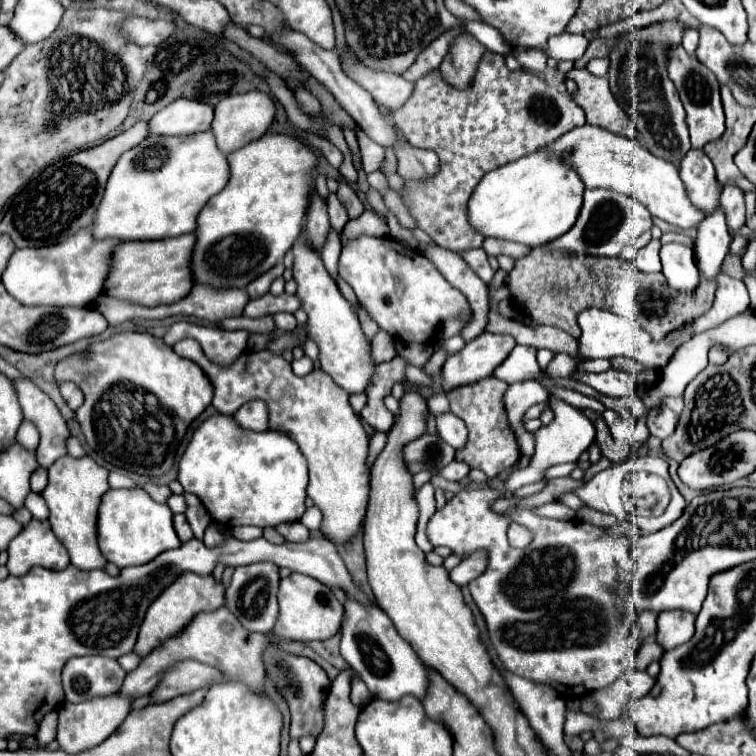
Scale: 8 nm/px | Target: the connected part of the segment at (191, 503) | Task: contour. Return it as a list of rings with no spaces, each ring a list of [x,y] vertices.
[[[185,493],[185,499],[187,499],[187,521],[193,529],[193,535],[195,539],[203,539],[203,531],[207,527],[207,523],[211,521],[211,515],[207,513],[207,509],[203,507],[203,503],[199,503],[199,499],[191,493]]]

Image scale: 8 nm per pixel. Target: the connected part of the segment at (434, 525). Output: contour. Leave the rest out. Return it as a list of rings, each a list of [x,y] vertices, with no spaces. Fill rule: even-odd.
[[[495,489],[459,491],[451,501],[447,501],[443,509],[435,511],[435,515],[429,519],[427,537],[435,547],[445,545],[453,551],[453,555],[461,559],[467,559],[475,551],[487,553],[487,567],[483,575],[475,577],[467,587],[481,615],[485,617],[491,645],[503,667],[525,679],[529,675],[531,681],[549,685],[559,691],[559,695],[569,699],[579,699],[589,691],[607,687],[621,673],[633,669],[639,641],[629,639],[629,625],[621,621],[623,611],[617,597],[613,595],[619,575],[613,561],[613,551],[617,549],[617,539],[627,535],[629,525],[619,523],[603,529],[579,519],[541,519],[533,515],[531,509],[519,509],[511,519],[527,527],[533,533],[533,541],[525,549],[515,549],[507,541],[509,519],[489,509],[489,495],[499,493]]]

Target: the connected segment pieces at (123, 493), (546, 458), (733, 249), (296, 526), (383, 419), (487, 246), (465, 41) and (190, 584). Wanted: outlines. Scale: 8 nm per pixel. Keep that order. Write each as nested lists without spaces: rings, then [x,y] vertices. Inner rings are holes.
[[[141,487],[109,489],[101,499],[97,521],[97,543],[103,557],[121,569],[127,565],[143,565],[159,553],[179,547],[181,541],[173,529],[171,517],[169,507],[155,503]]]
[[[549,397],[549,407],[555,413],[555,419],[549,425],[539,427],[533,437],[535,437],[535,455],[531,457],[531,463],[525,469],[517,469],[513,471],[507,481],[505,481],[505,489],[509,493],[513,493],[515,489],[527,485],[527,483],[537,483],[543,479],[543,471],[555,463],[575,463],[579,459],[579,455],[591,447],[593,439],[595,439],[595,427],[593,423],[583,415],[583,411],[571,407],[569,403],[565,403],[563,399],[557,397]]]
[[[735,235],[733,241],[731,241],[731,245],[729,245],[729,255],[739,255],[739,257],[741,257],[741,255],[745,253],[747,245],[749,245],[749,237]]]
[[[281,523],[275,525],[275,529],[287,539],[287,541],[307,541],[309,539],[309,529],[303,523]]]
[[[367,399],[365,407],[361,411],[361,419],[369,427],[373,427],[377,431],[383,431],[383,433],[387,433],[395,423],[393,413],[383,405],[383,399]]]
[[[485,239],[485,243],[483,243],[483,249],[487,251],[487,255],[509,255],[509,257],[513,257],[513,259],[519,259],[519,257],[523,257],[527,251],[531,251],[531,249],[527,249],[525,245],[517,245],[517,243],[513,243],[513,241],[503,241],[503,239]]]
[[[461,31],[453,39],[453,43],[439,67],[445,81],[451,83],[453,87],[465,89],[471,83],[471,77],[473,77],[479,57],[483,53],[485,53],[485,47],[469,31]]]
[[[195,573],[181,575],[147,609],[147,615],[141,623],[139,639],[135,643],[135,653],[139,657],[147,657],[153,649],[157,649],[165,641],[177,637],[199,613],[209,613],[209,611],[215,611],[217,607],[221,607],[223,595],[225,595],[225,587],[221,583],[215,583],[215,579],[211,575],[209,577],[201,577]]]

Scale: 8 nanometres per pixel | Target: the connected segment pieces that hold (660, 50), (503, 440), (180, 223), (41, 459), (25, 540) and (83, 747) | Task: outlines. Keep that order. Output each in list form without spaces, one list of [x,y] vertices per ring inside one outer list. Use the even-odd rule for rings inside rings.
[[[679,19],[651,23],[643,29],[635,29],[631,33],[623,33],[617,37],[617,41],[623,39],[631,43],[631,53],[623,61],[615,63],[613,49],[609,55],[611,93],[635,121],[635,127],[643,135],[643,147],[647,147],[655,157],[665,161],[675,161],[675,163],[679,163],[681,157],[687,153],[687,149],[691,149],[691,143],[689,143],[685,111],[679,101],[679,93],[667,73],[667,59],[669,59],[669,53],[681,45],[683,33],[687,29],[689,25]]]
[[[487,377],[477,383],[459,387],[447,395],[449,403],[451,403],[451,411],[465,421],[467,431],[469,431],[467,443],[463,449],[457,449],[455,459],[467,463],[471,469],[483,471],[489,479],[497,477],[499,473],[513,467],[521,459],[521,451],[519,451],[515,433],[511,431],[509,417],[505,413],[503,397],[505,397],[507,389],[509,389],[507,383],[503,383],[495,377]]]
[[[211,131],[181,137],[149,135],[119,157],[109,175],[91,231],[95,239],[119,241],[153,241],[191,233],[199,209],[227,181],[227,157],[217,149]]]
[[[19,383],[17,385],[17,397],[23,411],[23,419],[31,421],[39,429],[40,442],[36,450],[37,463],[43,469],[49,469],[49,465],[63,457],[65,451],[65,439],[69,437],[69,429],[65,419],[61,417],[57,405],[45,391],[41,391],[35,383]]]
[[[31,519],[29,525],[9,543],[7,569],[11,575],[25,575],[31,567],[65,569],[69,565],[67,549],[55,539],[49,521]]]
[[[115,693],[115,695],[83,701],[83,703],[77,703],[77,705],[63,703],[59,707],[59,723],[57,723],[57,735],[55,735],[55,741],[59,743],[59,749],[69,753],[69,755],[77,755],[81,751],[87,751],[89,747],[97,747],[127,717],[131,701],[133,699],[127,699],[127,697],[121,697],[121,695]]]

